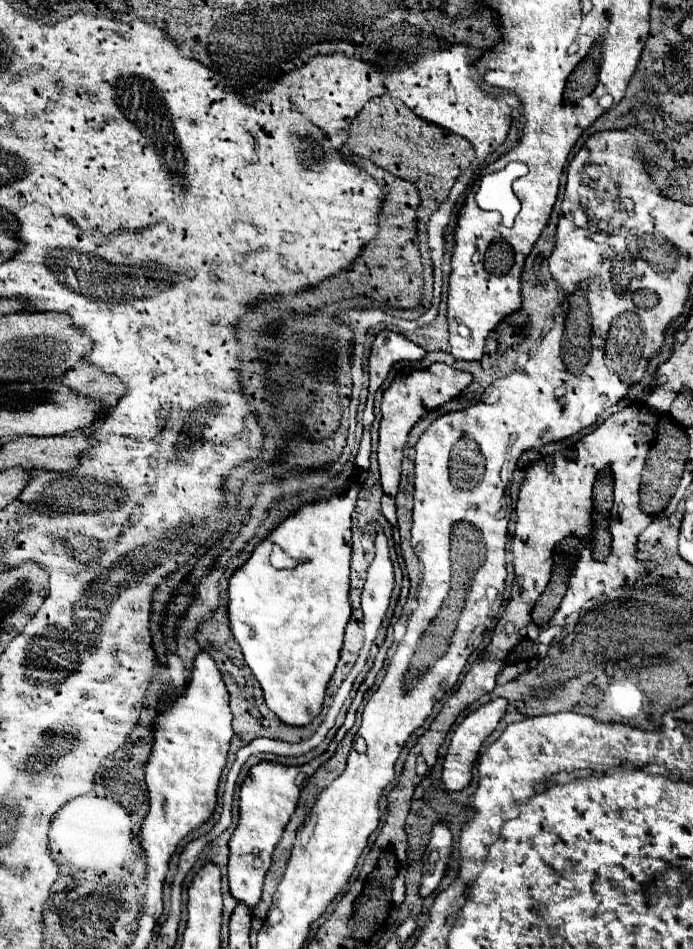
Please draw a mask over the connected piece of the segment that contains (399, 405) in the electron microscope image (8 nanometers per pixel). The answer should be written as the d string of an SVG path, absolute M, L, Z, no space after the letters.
M435 362L429 368L417 370L417 368L405 368L401 370L393 384L383 392L381 400L381 426L379 426L379 472L381 472L381 486L383 486L383 496L385 498L395 498L397 486L399 486L399 476L401 476L401 460L403 460L403 446L407 442L407 434L413 428L413 424L427 414L433 408L439 408L441 404L449 402L455 398L461 390L465 390L471 384L473 376L469 372L455 370L443 362Z

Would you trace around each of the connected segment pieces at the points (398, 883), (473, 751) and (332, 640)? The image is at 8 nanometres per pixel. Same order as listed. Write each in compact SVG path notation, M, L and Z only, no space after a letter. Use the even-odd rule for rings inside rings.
M399 866L397 878L395 878L395 888L391 892L391 898L393 898L393 902L399 902L399 900L403 900L403 896L405 896L405 882L403 882L403 868Z
M495 698L495 700L479 706L475 712L471 712L455 728L451 744L449 744L445 760L443 760L443 782L445 782L445 788L449 788L449 790L463 790L471 782L471 770L473 770L473 764L477 760L479 748L481 748L483 740L497 728L497 724L499 724L501 716L505 714L505 710L507 710L507 700L505 698Z
M339 488L329 498L303 504L297 512L283 518L271 534L267 534L249 560L243 562L229 578L229 620L231 632L243 650L245 662L253 670L263 688L267 706L289 726L309 724L323 706L327 682L331 680L339 650L343 644L343 630L351 616L349 604L349 560L351 560L351 512L355 500L345 496ZM277 544L287 556L299 558L295 570L279 570L269 562L271 546Z

